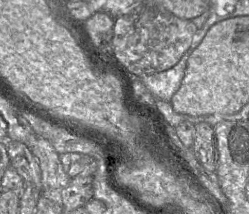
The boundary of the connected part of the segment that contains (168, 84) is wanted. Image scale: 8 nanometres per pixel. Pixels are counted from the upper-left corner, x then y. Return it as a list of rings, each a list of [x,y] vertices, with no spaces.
[[[213,25],[209,28],[201,28],[200,32],[192,39],[190,48],[173,68],[155,74],[137,76],[156,99],[171,102],[173,95],[181,86],[190,55],[199,46]]]

